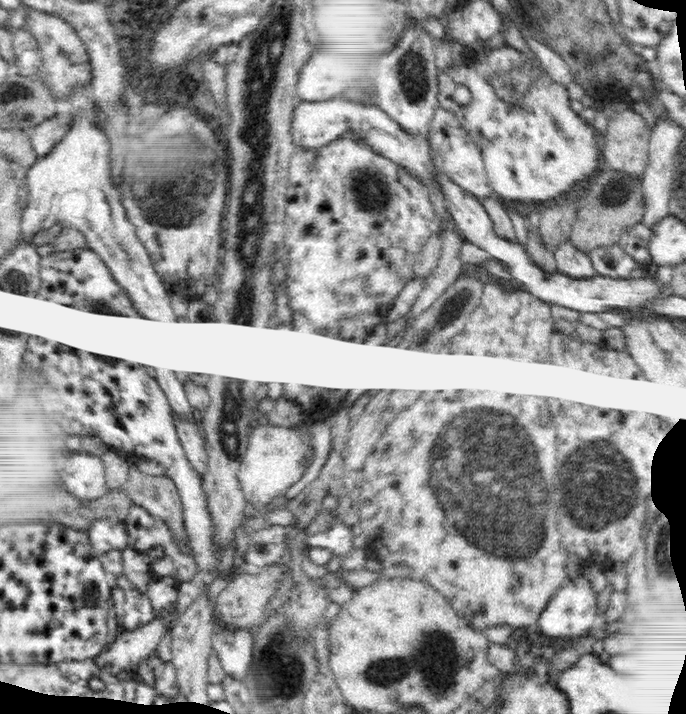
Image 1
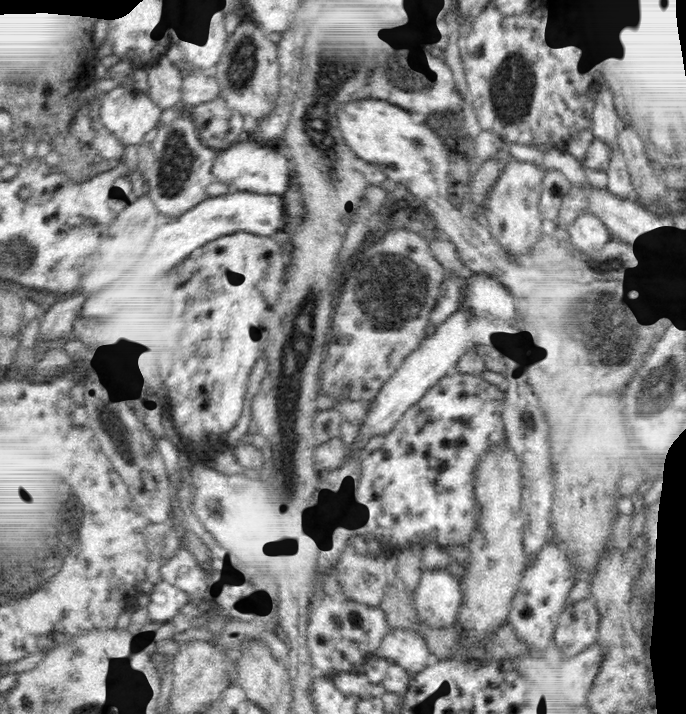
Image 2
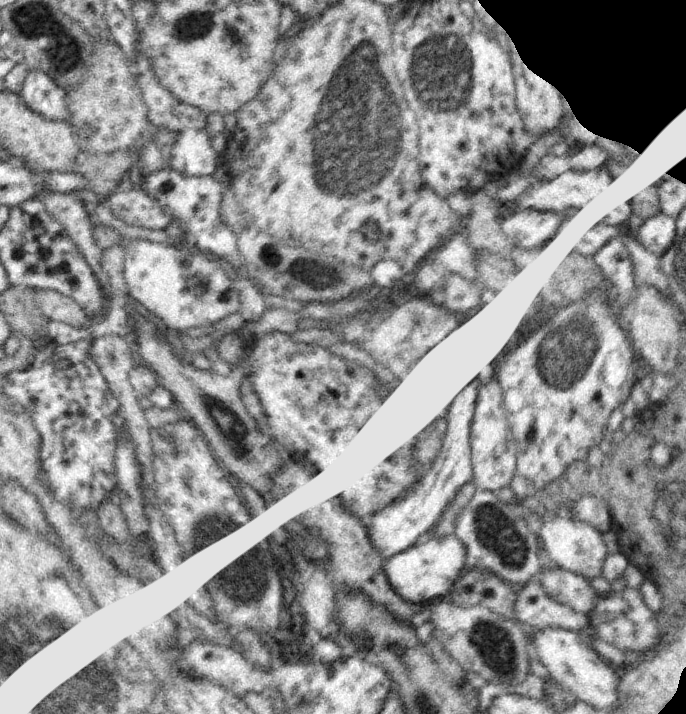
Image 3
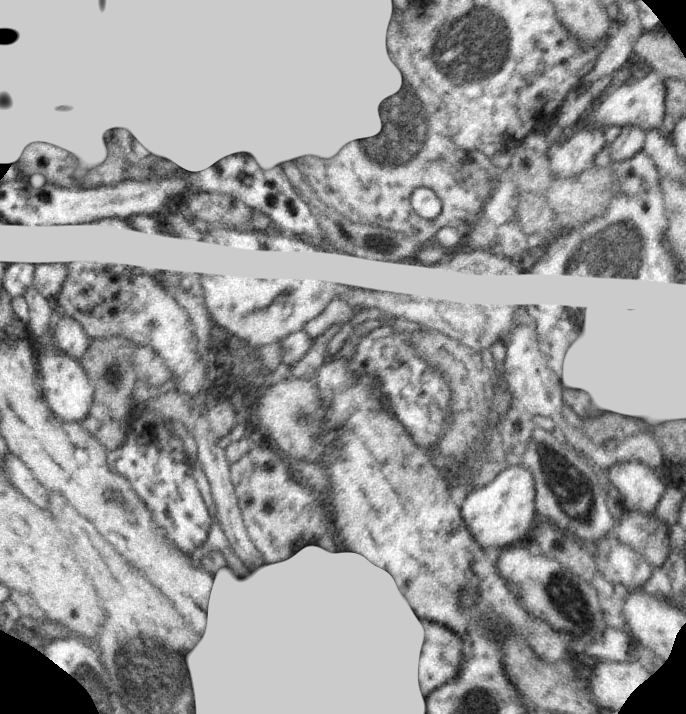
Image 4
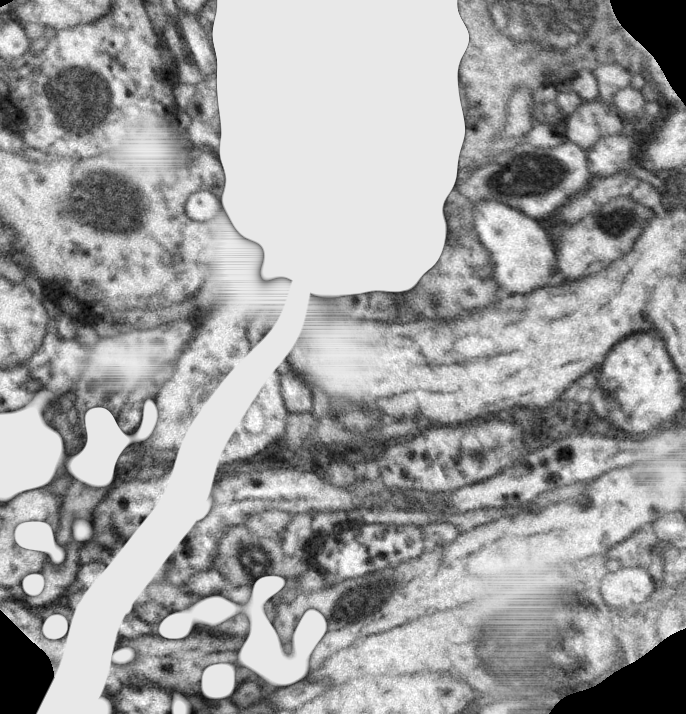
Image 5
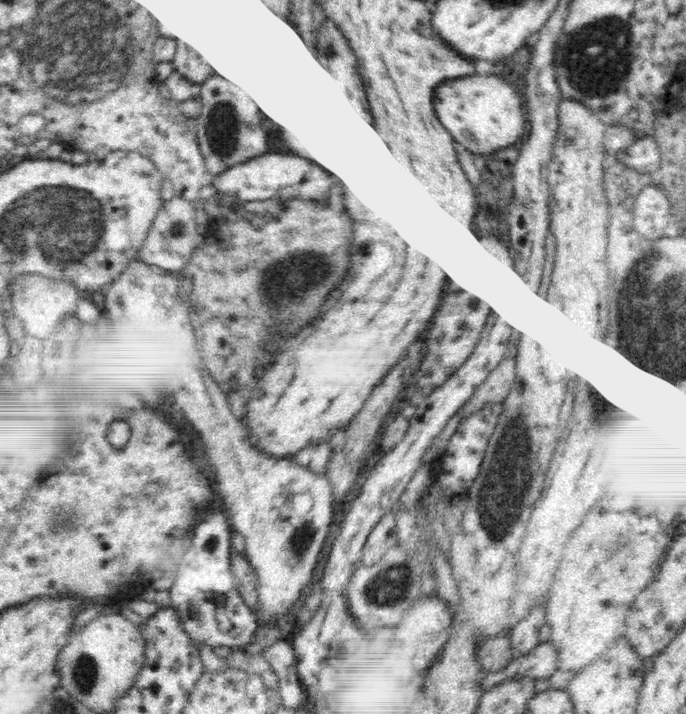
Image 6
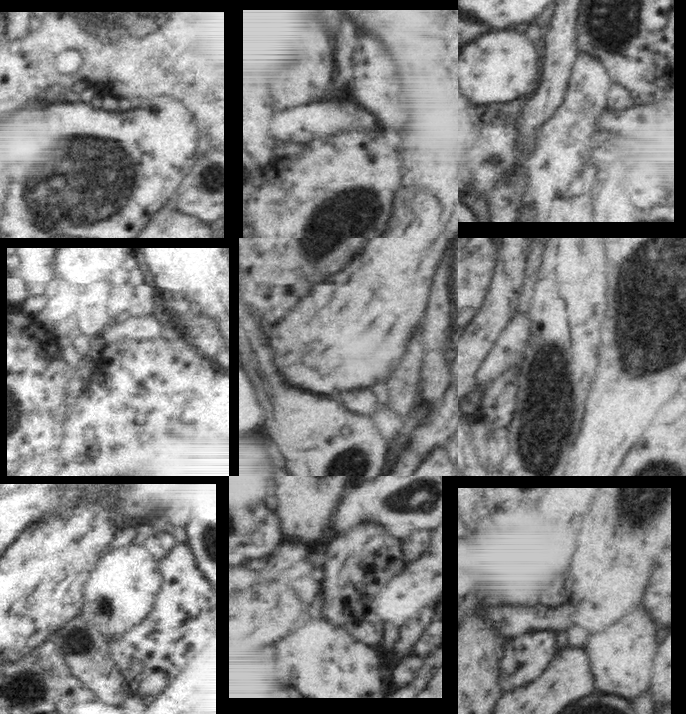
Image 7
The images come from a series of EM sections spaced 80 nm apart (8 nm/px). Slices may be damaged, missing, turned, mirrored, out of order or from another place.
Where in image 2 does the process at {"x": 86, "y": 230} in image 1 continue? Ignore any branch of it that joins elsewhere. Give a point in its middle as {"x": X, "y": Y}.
{"x": 491, "y": 319}

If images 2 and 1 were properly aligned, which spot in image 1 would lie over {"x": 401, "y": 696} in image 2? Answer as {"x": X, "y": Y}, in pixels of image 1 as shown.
{"x": 106, "y": 584}

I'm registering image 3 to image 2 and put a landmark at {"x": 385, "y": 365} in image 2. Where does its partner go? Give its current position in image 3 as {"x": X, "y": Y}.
{"x": 163, "y": 471}

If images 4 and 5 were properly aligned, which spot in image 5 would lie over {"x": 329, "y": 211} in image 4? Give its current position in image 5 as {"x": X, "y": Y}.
{"x": 178, "y": 305}

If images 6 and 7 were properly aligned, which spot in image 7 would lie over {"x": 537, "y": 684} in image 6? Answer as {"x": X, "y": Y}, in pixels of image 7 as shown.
{"x": 565, "y": 631}

